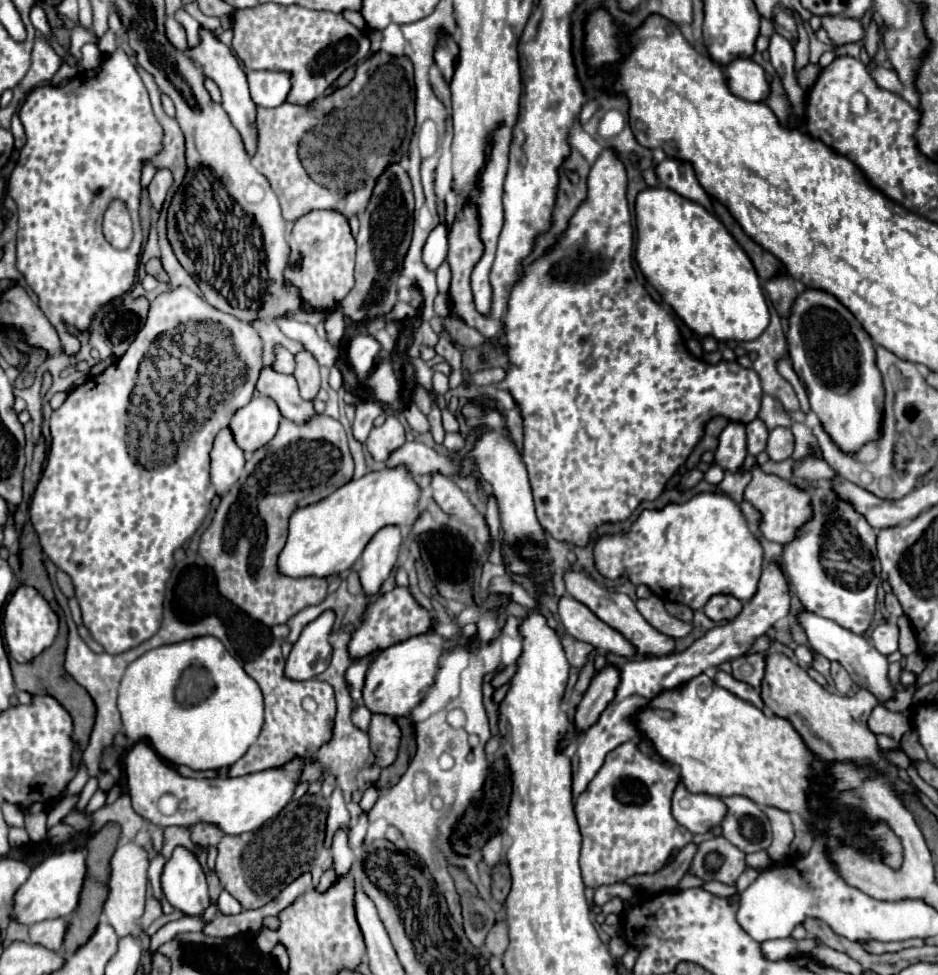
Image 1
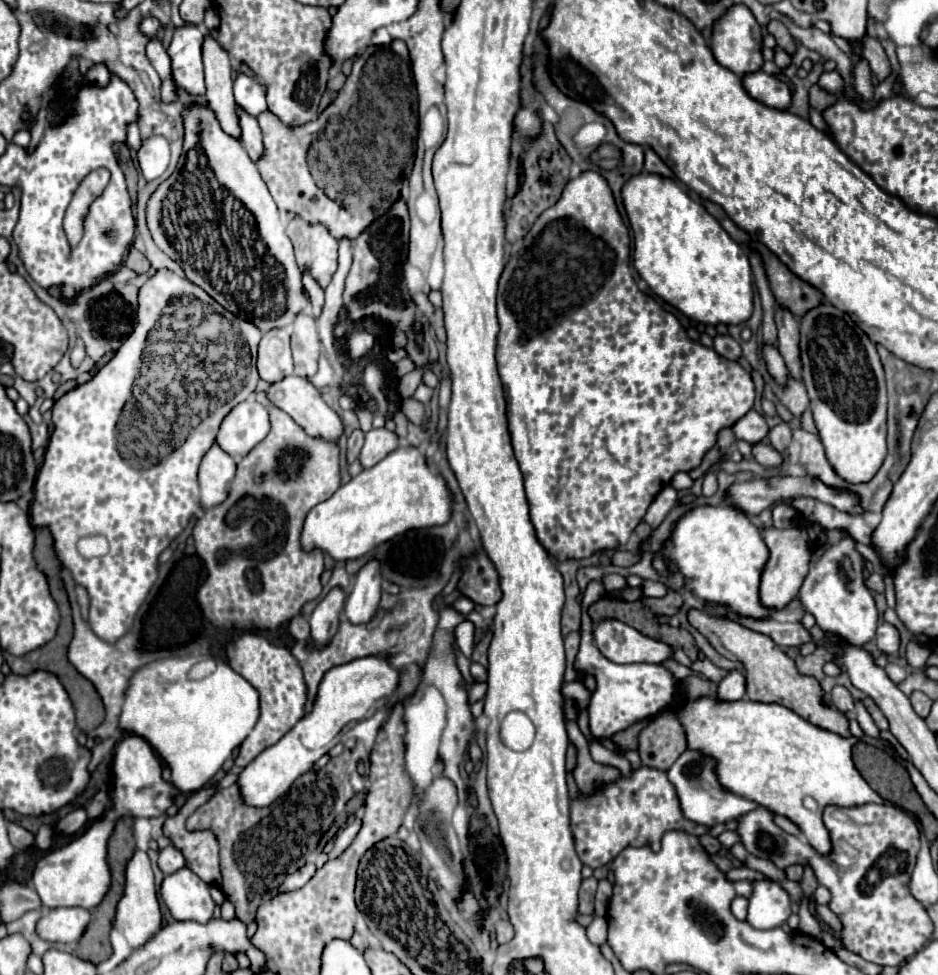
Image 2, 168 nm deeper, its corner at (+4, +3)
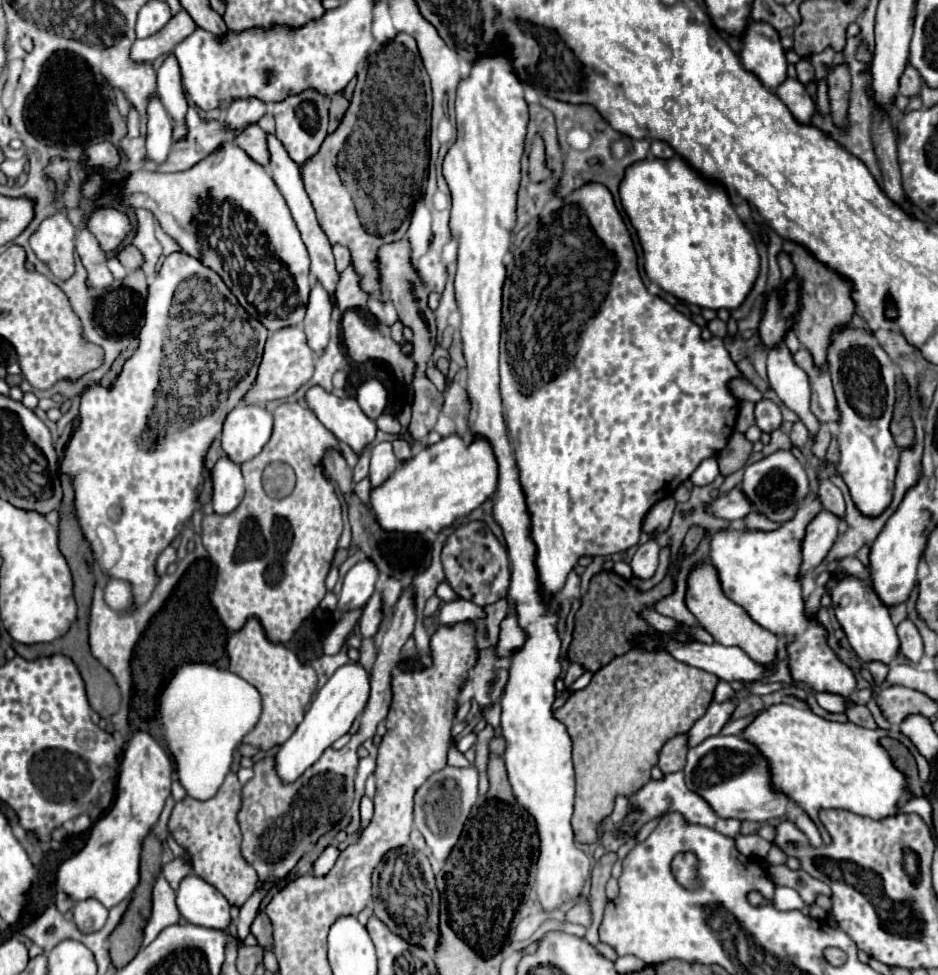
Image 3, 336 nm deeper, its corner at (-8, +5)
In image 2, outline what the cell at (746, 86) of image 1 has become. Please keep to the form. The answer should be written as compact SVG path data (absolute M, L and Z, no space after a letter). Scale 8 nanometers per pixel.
M758 70L756 74L746 74L742 80L744 80L744 88L754 100L776 110L790 108L790 102L792 102L790 88L784 82L780 82L776 76L770 76Z

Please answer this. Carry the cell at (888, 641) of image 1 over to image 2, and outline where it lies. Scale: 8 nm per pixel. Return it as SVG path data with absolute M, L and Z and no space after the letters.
M882 622L876 630L876 644L884 654L898 656L898 652L900 652L900 632L892 624Z

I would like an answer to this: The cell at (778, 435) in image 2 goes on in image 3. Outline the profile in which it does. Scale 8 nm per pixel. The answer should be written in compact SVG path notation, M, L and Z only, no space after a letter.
M800 420L790 430L790 442L794 444L794 448L802 448L808 444L808 430Z

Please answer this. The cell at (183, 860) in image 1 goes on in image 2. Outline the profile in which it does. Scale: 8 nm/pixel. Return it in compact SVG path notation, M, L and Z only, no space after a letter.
M180 868L178 872L166 876L160 896L174 920L194 920L206 924L216 908L208 884L188 868Z

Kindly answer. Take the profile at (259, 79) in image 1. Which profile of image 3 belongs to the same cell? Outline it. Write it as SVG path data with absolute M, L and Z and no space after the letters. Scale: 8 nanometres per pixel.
M238 98L224 112L224 120L232 130L242 130L248 124L258 122L268 110L268 104L258 98Z

